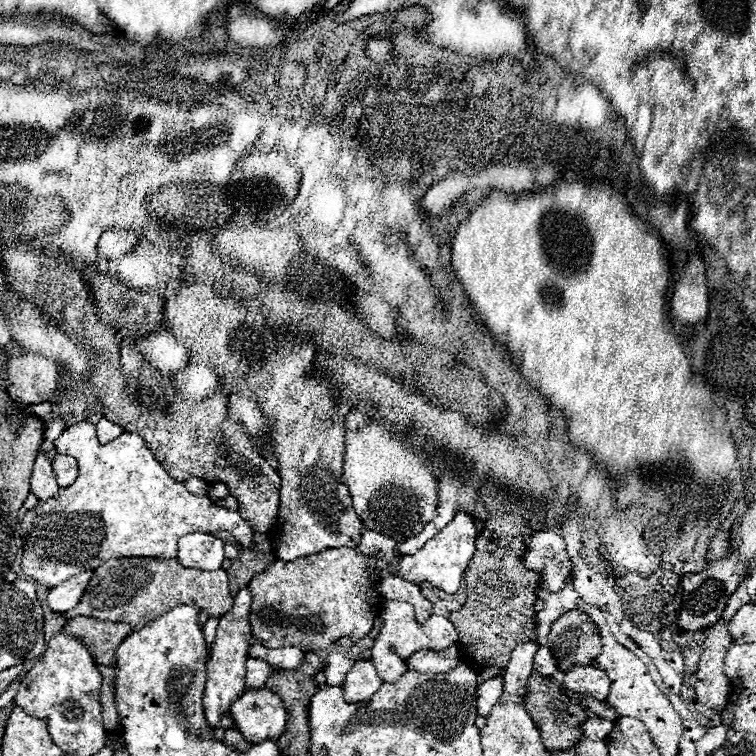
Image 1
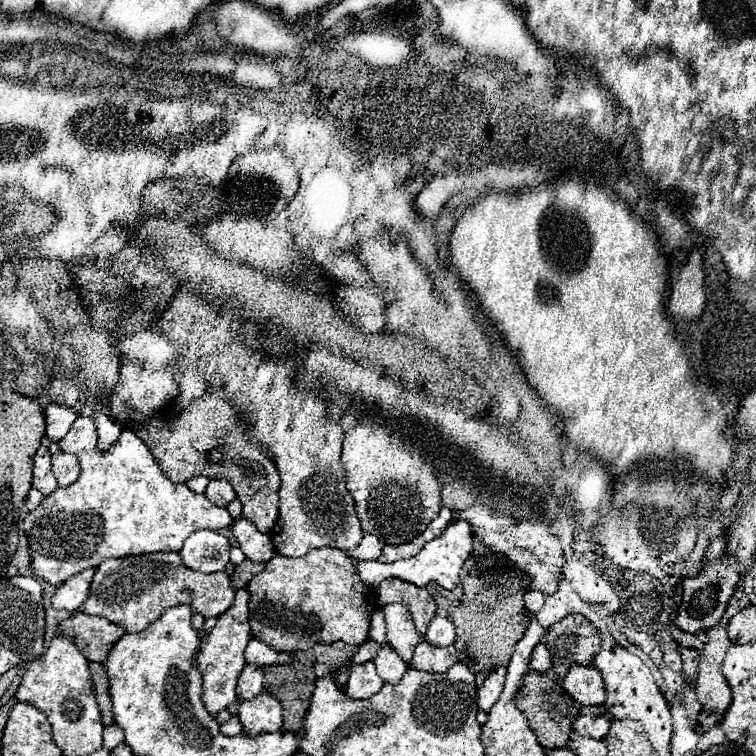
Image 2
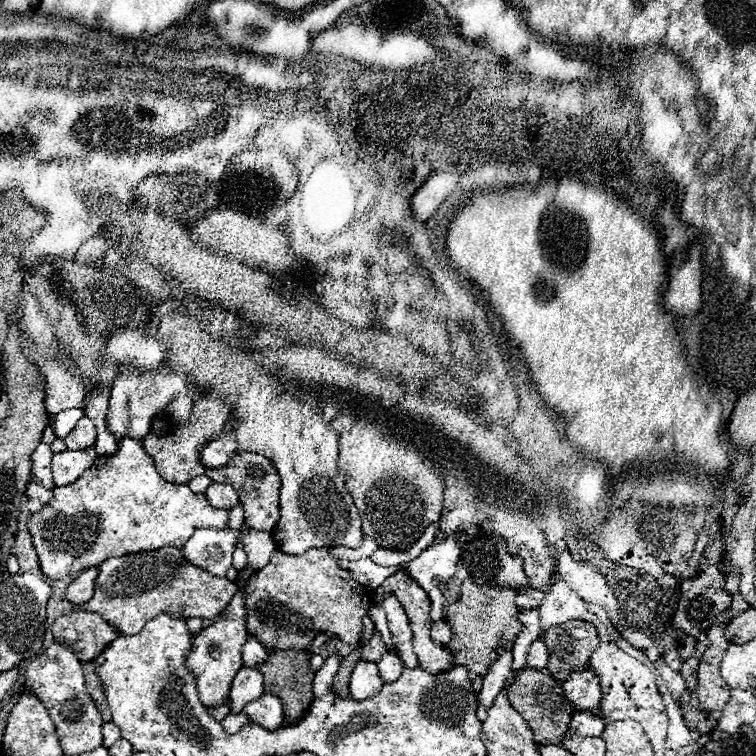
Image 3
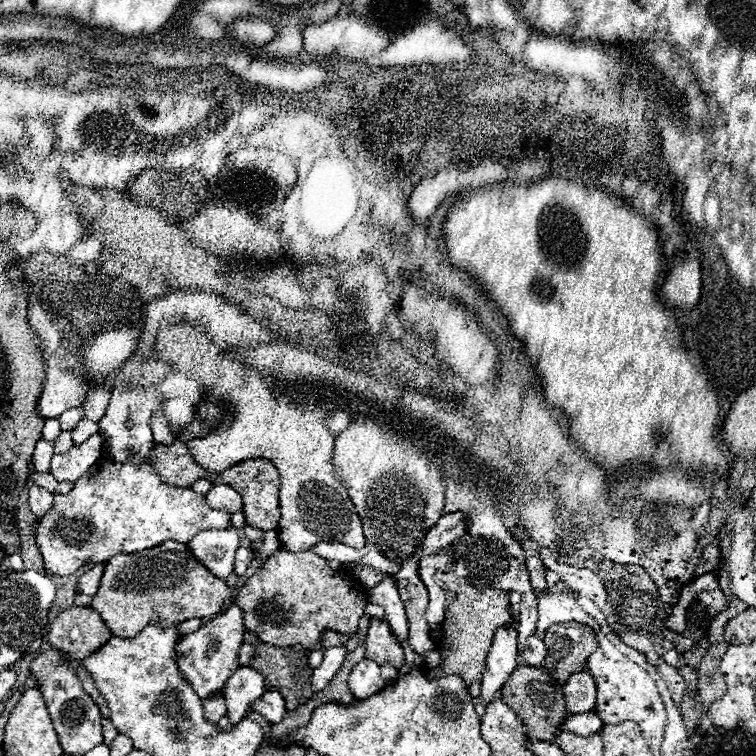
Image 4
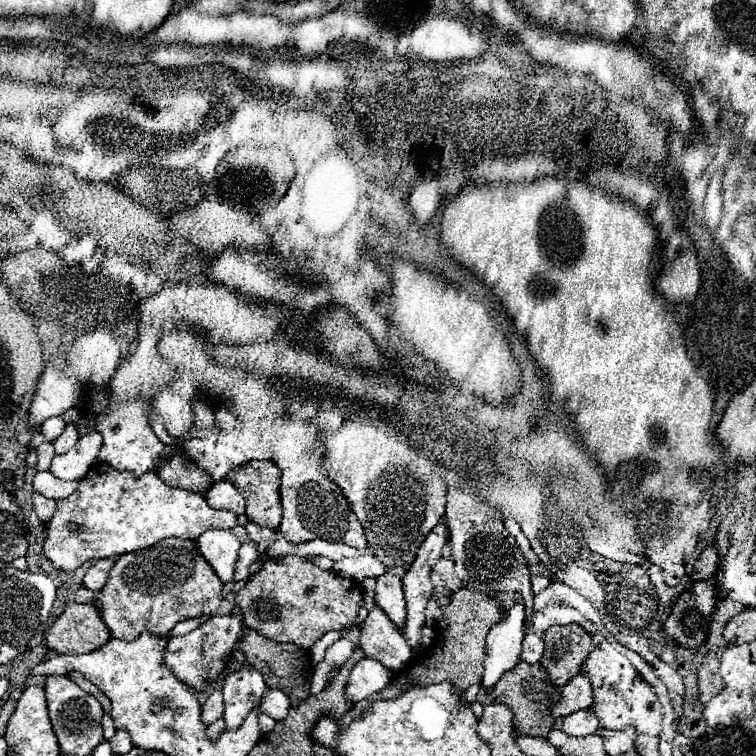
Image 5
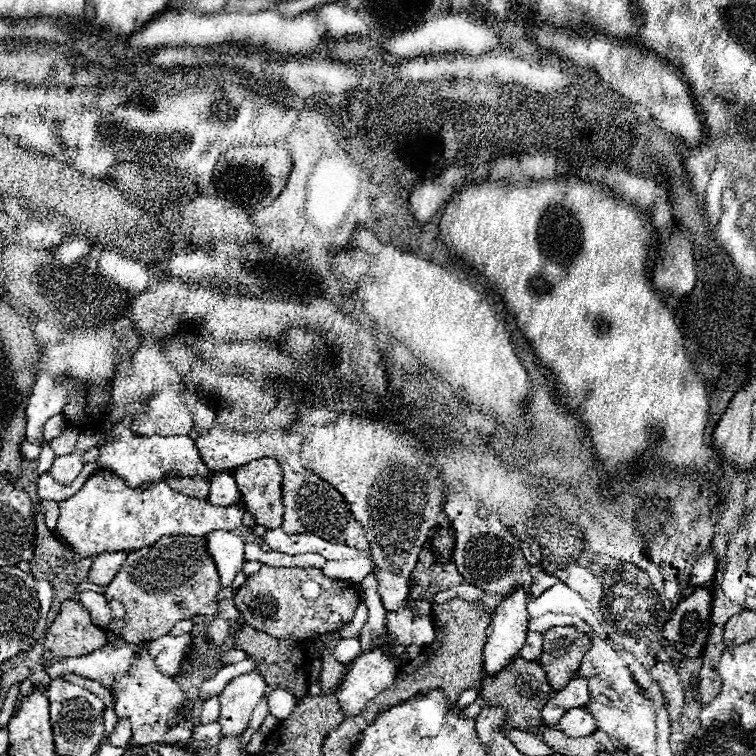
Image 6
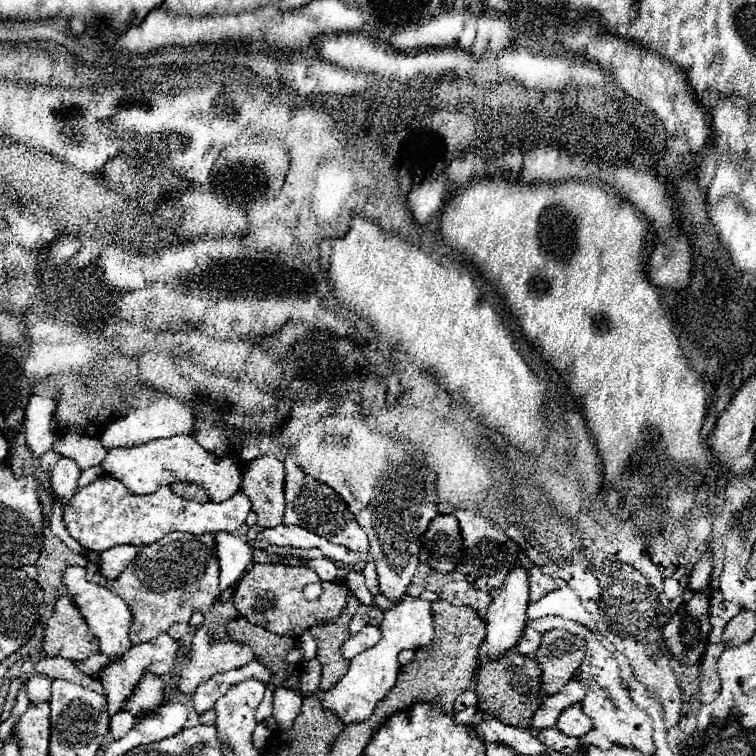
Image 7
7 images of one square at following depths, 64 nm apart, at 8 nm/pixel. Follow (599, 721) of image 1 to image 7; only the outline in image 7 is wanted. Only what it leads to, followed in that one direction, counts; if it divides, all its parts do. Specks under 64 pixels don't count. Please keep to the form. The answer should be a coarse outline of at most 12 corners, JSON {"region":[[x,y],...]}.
{"region":[[580,706],[560,714],[556,728],[566,736],[584,736],[594,726]]}

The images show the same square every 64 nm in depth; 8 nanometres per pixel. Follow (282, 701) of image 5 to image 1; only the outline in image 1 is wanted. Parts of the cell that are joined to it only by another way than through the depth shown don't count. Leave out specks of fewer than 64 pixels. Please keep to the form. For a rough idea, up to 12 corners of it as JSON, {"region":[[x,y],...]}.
{"region":[[268,688],[244,690],[230,716],[248,744],[276,742],[288,724]]}

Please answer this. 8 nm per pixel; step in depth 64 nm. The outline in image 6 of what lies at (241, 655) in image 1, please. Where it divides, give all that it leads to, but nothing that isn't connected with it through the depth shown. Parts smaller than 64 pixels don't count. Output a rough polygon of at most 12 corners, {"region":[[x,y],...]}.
{"region":[[162,636],[148,644],[158,670],[178,676],[194,644],[184,636]]}

